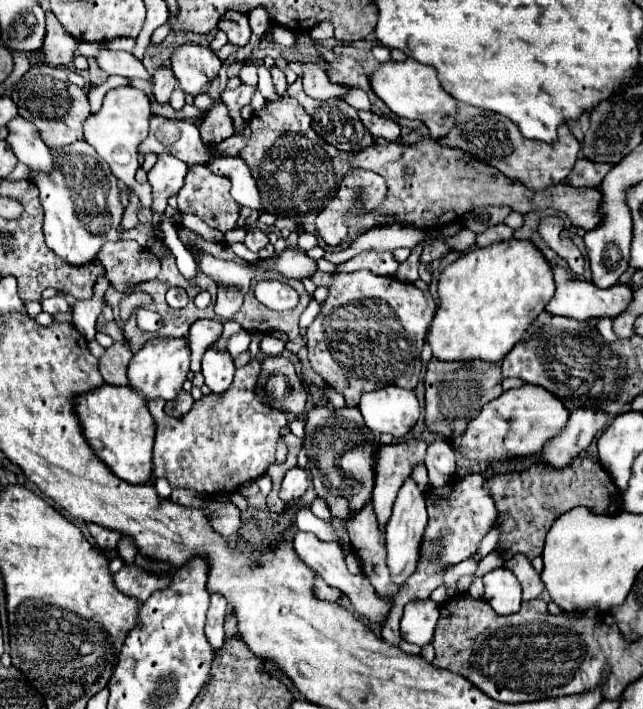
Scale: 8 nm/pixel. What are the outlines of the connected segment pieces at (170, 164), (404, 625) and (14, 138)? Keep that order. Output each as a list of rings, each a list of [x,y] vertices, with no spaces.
[[[158,155],[156,165],[148,173],[148,183],[152,187],[152,209],[164,213],[168,207],[168,197],[176,195],[184,183],[188,165],[174,155]]]
[[[432,599],[408,603],[400,621],[402,639],[418,647],[430,645],[434,639],[434,627],[438,617],[438,605]]]
[[[16,117],[8,123],[8,129],[10,135],[6,141],[10,143],[18,161],[24,163],[30,171],[40,171],[50,175],[54,169],[54,155],[52,149],[42,141],[36,125],[24,121],[22,117]]]

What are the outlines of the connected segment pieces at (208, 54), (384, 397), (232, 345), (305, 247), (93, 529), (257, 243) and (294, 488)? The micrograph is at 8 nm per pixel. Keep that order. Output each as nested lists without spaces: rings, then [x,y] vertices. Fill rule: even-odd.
[[[182,45],[172,53],[172,71],[180,83],[180,89],[190,95],[198,95],[206,83],[218,77],[222,61],[212,49],[202,45]]]
[[[384,387],[364,393],[358,405],[364,423],[374,433],[406,435],[420,417],[420,407],[414,391],[402,387]]]
[[[242,329],[242,331],[238,333],[238,339],[230,339],[230,341],[228,341],[228,351],[230,351],[230,355],[232,355],[232,357],[238,357],[238,355],[246,353],[246,351],[248,351],[248,345],[250,345],[250,339],[252,339],[252,335]]]
[[[302,232],[299,234],[298,246],[301,250],[307,252],[318,245],[315,234]]]
[[[92,523],[88,525],[88,531],[90,531],[90,535],[94,537],[94,541],[98,543],[98,547],[102,551],[114,551],[118,541],[120,541],[118,533],[112,533],[110,529],[100,529],[98,525],[92,525]]]
[[[252,227],[252,229],[248,229],[244,245],[246,245],[250,251],[258,253],[258,251],[260,251],[264,245],[268,245],[268,243],[270,243],[270,241],[268,241],[268,235],[266,235],[266,231],[262,231],[262,229],[258,229],[258,227]]]
[[[292,467],[288,469],[288,473],[284,475],[284,481],[282,481],[282,489],[280,489],[280,499],[284,499],[286,503],[296,499],[296,497],[302,497],[304,491],[308,489],[312,477],[308,473],[308,469],[302,469],[302,467]]]

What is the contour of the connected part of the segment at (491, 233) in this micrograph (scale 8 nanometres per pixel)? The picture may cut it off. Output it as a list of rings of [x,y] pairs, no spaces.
[[[496,225],[492,229],[486,229],[484,233],[480,233],[476,237],[476,243],[478,247],[490,247],[494,243],[502,243],[502,241],[510,241],[514,237],[514,231],[506,225]]]

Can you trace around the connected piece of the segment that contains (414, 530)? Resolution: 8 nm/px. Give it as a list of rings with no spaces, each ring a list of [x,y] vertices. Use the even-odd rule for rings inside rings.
[[[408,477],[398,491],[398,497],[396,497],[394,507],[392,507],[390,521],[386,523],[388,567],[392,573],[392,581],[396,585],[402,585],[416,569],[418,547],[420,547],[420,539],[422,539],[422,531],[424,531],[426,523],[428,523],[428,515],[426,515],[426,505],[424,505],[424,491],[420,491],[418,483],[412,477]]]

